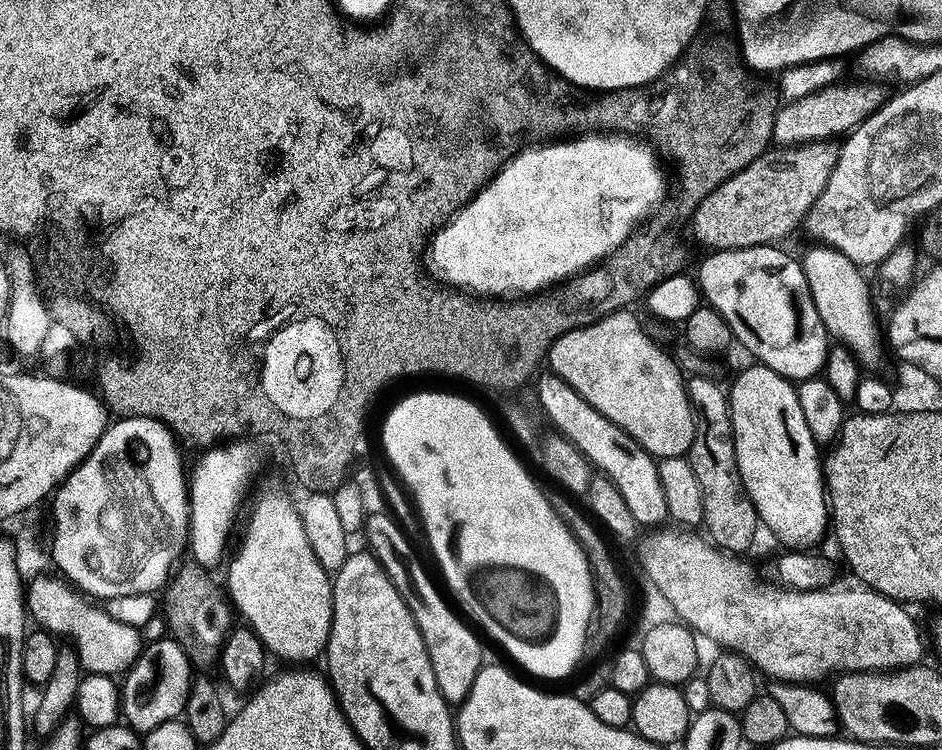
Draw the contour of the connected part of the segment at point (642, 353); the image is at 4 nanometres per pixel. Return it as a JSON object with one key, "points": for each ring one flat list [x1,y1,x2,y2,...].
{"points":[[623,310,614,313,612,316,606,317,604,320,598,321,587,328,574,330,572,333,566,334,552,347,552,351,548,353,547,363,552,364,550,368,551,375,562,378,570,385,575,392,590,406,594,406,594,410,598,410,598,414,602,414,610,422,614,422,614,426,618,426,640,447,652,455,657,461,666,459,678,459,687,457,692,450,692,442,696,439,696,417,692,415,692,403,688,401,688,390,686,387,686,376,680,373,680,368,644,333,644,328,631,316,631,311]]}

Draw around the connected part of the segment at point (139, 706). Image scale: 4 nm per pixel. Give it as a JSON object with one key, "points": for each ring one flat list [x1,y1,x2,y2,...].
{"points":[[171,638,160,640,147,648,148,645,139,653,135,663,127,669,123,677,124,684,122,680,122,716,127,727,137,734,147,734,158,730,158,726,162,726,168,719,168,710,179,705,180,700,176,700,176,696,180,696,180,688,184,688,184,660,188,657,187,652,180,656,184,649]]}

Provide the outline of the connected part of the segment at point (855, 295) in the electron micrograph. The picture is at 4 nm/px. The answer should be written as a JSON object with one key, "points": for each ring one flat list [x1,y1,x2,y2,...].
{"points":[[827,246,812,247,802,256,806,278,820,320,824,324,832,324,832,329,827,332,829,337,839,340,841,336,848,336,848,328,852,328,852,324,868,324,868,307,873,304,872,288,864,292,869,281,860,273,861,265,857,261]]}

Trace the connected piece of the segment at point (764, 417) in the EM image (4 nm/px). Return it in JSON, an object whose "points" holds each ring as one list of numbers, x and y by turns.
{"points":[[763,366,755,367,756,368,746,369,745,372,733,382,732,388,730,387,732,429,736,435,736,461,740,467,740,483,743,484,745,493,749,500,760,500,759,508,764,508,764,514,760,520,766,516,788,516,788,512,792,512,792,516,800,516,800,512,804,512,804,508,812,508,812,512,820,512,820,486,824,483,822,448,821,445,812,448,812,444,816,439,810,430,809,424,806,423,806,414,802,414,802,402,800,401,800,394,797,385,786,377,779,376,774,370,770,370]]}

